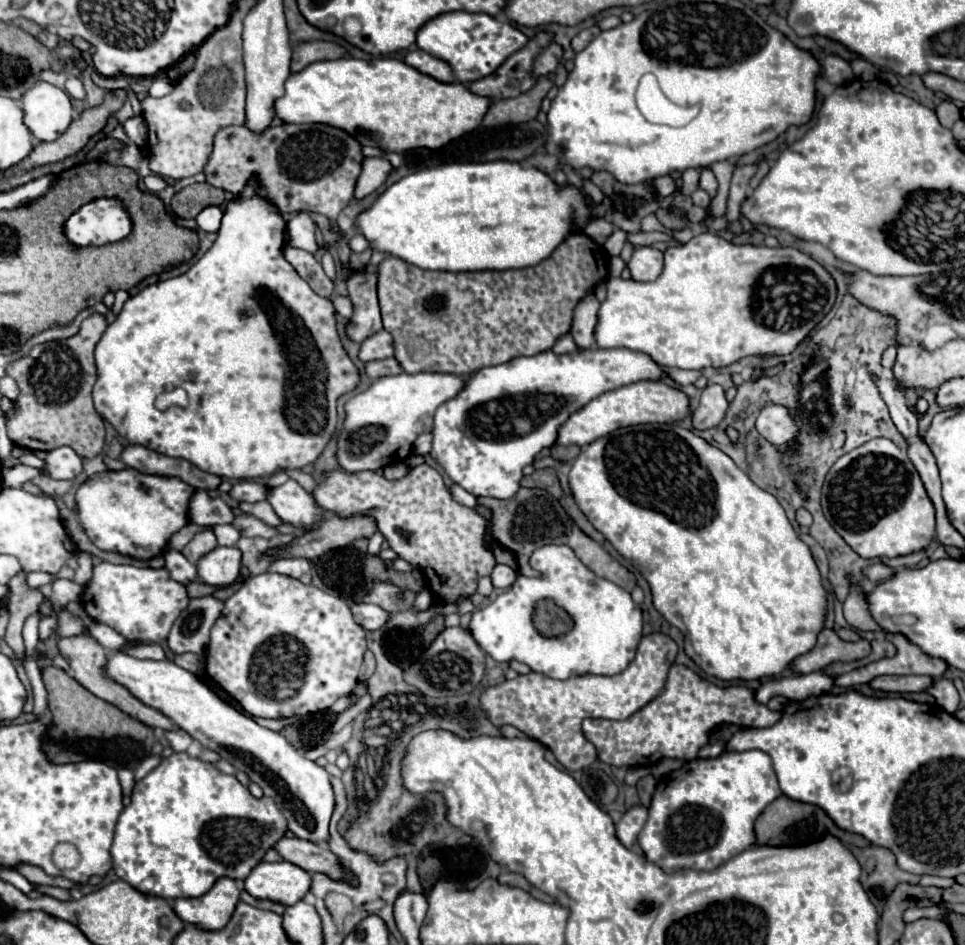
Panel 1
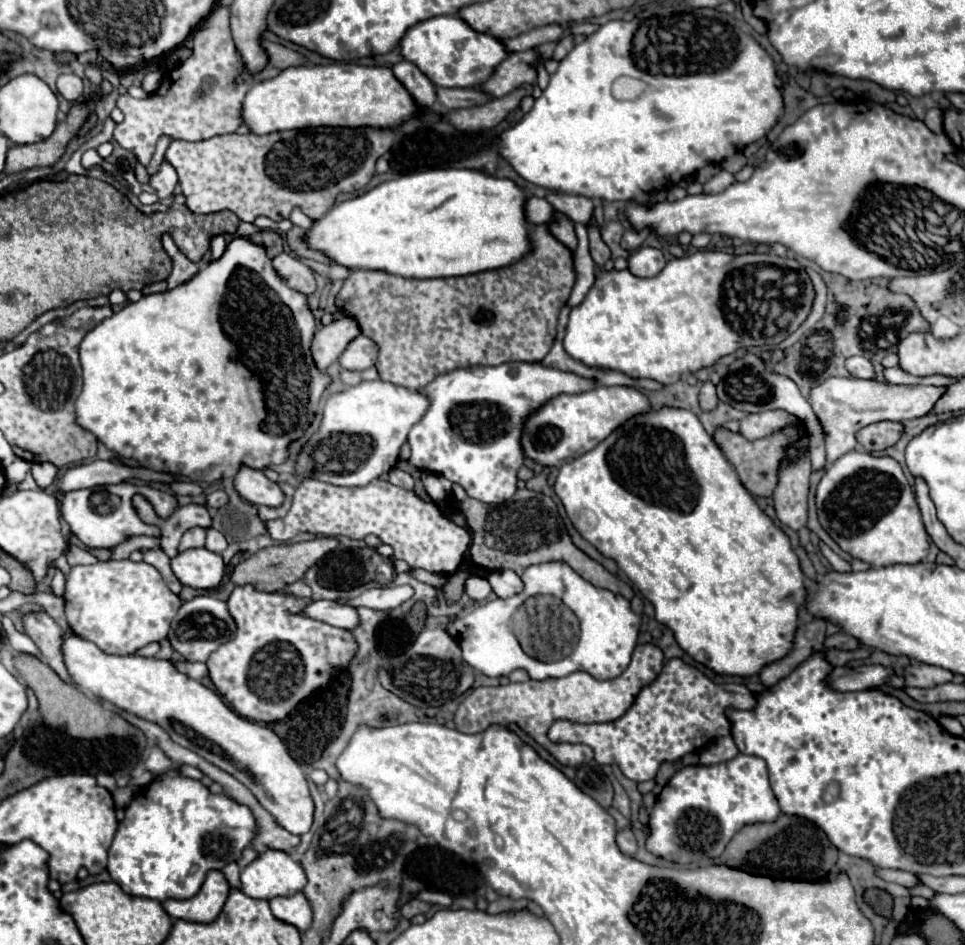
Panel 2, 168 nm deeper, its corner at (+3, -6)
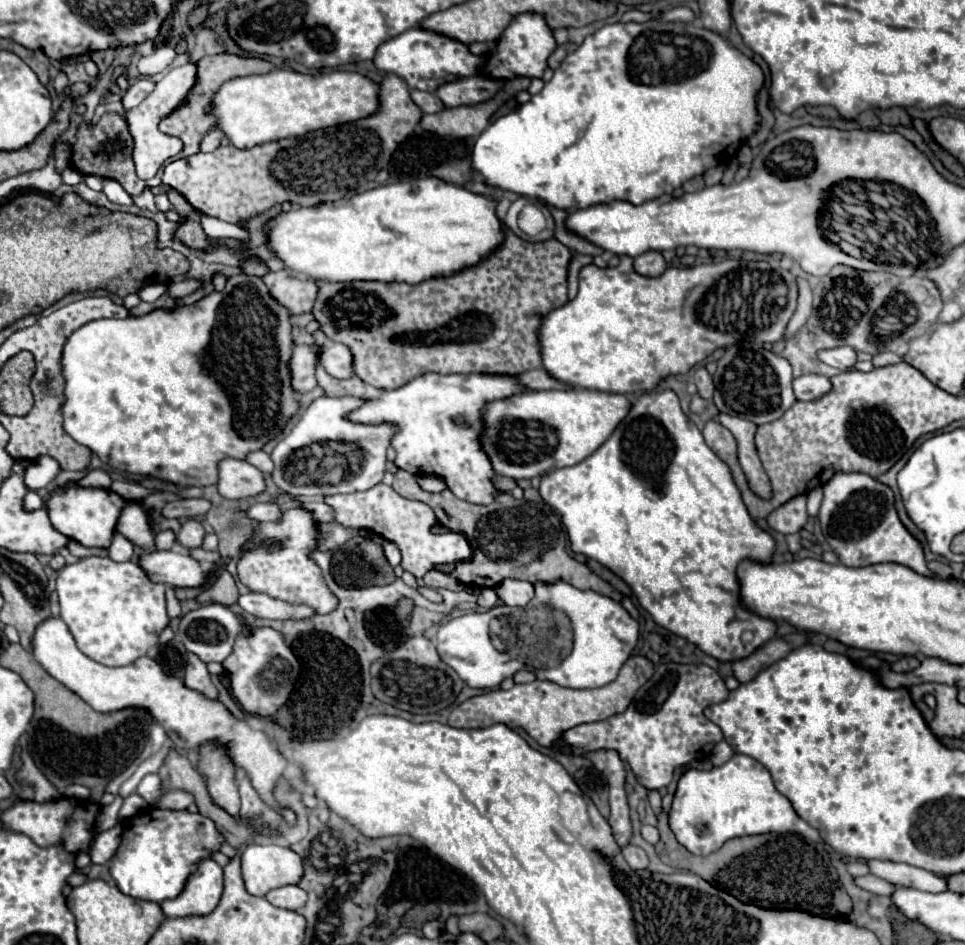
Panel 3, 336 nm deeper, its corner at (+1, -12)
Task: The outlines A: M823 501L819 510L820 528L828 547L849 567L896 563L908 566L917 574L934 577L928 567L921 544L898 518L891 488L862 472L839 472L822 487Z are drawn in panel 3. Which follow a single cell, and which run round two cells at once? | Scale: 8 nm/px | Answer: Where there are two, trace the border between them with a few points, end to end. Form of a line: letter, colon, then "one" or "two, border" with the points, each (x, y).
A: one

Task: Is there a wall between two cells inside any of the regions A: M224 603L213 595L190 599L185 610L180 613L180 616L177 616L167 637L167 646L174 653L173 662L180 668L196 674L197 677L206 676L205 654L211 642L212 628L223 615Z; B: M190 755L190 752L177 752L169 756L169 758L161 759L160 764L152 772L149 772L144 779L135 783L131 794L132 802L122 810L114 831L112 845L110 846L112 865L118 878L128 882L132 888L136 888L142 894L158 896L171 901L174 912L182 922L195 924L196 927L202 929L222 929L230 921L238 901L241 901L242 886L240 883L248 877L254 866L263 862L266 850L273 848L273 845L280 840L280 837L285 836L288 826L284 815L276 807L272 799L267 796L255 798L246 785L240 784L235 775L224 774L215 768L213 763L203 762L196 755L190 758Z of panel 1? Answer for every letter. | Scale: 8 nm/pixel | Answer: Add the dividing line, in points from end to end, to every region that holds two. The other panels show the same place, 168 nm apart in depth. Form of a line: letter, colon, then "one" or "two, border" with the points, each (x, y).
A: two, border (174, 654), (192, 651), (204, 657)
B: two, border (240, 882), (223, 875), (202, 895), (196, 897), (176, 897), (171, 901)

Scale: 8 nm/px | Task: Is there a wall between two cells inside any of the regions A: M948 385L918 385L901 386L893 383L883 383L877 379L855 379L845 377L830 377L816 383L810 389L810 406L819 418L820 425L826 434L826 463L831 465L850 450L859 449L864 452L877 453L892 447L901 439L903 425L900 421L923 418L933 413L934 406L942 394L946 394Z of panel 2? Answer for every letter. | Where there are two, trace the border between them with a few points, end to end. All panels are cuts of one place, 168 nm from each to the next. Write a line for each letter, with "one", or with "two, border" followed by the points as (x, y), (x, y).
A: two, border (899, 421), (882, 420), (865, 425), (856, 434), (859, 448)

